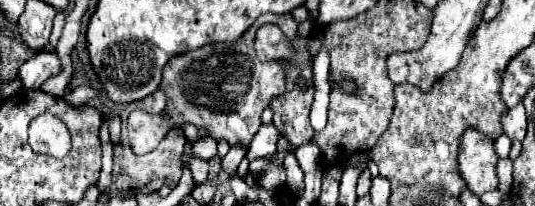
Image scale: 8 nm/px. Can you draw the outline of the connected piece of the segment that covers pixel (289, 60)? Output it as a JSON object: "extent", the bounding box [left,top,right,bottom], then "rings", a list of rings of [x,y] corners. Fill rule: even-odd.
{"extent":[255,24,313,148],"rings":[[[265,24],[257,30],[255,52],[261,62],[270,60],[285,62],[285,92],[269,102],[269,108],[273,110],[273,124],[293,144],[293,148],[307,144],[313,136],[313,128],[309,124],[309,108],[313,102],[313,60],[309,52],[303,46],[299,46],[299,38],[287,40],[275,24]]]}

